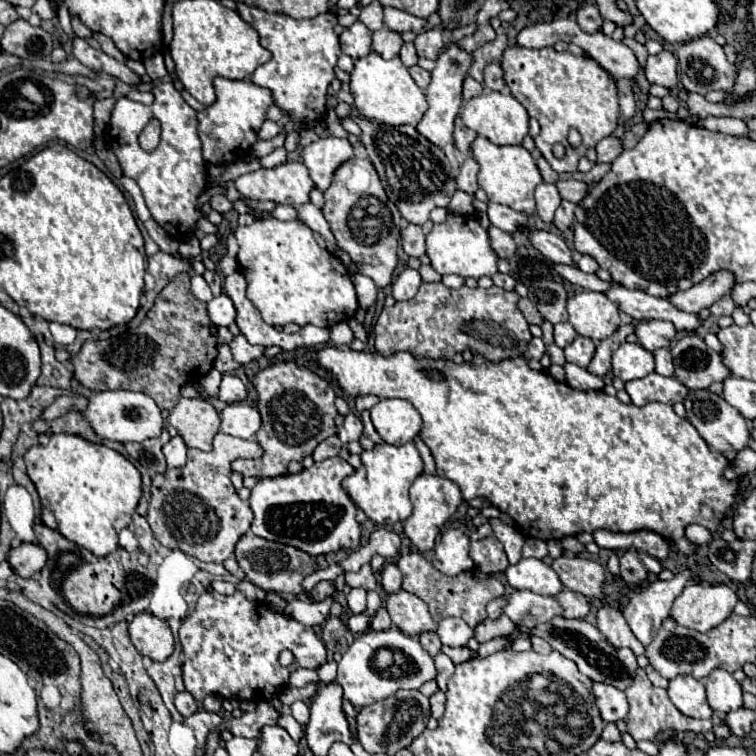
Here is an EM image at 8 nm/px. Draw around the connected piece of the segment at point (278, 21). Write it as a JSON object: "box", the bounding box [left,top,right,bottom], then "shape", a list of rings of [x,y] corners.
{"box":[238,2,340,124],"shape":[[[238,2],[238,12],[260,38],[260,44],[270,50],[272,58],[258,66],[250,76],[250,82],[256,86],[268,88],[276,106],[282,114],[288,114],[290,120],[300,124],[322,122],[326,112],[326,90],[334,78],[334,66],[340,56],[340,42],[334,34],[336,16],[326,12],[310,20],[294,20],[284,14],[262,12],[260,8]]]}

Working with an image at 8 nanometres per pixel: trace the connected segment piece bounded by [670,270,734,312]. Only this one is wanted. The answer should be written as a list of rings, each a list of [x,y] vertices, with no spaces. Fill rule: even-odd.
[[[722,270],[706,278],[702,284],[694,284],[684,292],[676,292],[670,296],[670,302],[682,312],[700,312],[702,308],[710,308],[722,296],[728,296],[732,292],[732,284],[734,276]]]

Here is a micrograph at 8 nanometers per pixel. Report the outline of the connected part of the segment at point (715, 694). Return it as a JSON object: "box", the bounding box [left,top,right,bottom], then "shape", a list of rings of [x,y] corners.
{"box":[706,668,742,714],"shape":[[[716,668],[706,678],[706,700],[714,712],[728,714],[742,706],[742,688],[730,672]]]}

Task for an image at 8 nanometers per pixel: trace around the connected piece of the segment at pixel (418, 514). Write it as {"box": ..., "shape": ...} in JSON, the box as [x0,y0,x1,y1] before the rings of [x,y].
{"box":[404,474,464,552],"shape":[[[420,474],[412,488],[410,488],[410,500],[414,504],[414,512],[412,516],[404,522],[404,534],[410,538],[410,542],[420,550],[420,552],[428,552],[434,548],[436,536],[442,530],[442,526],[454,516],[454,512],[458,510],[458,506],[464,502],[462,494],[458,490],[458,486],[446,478],[440,476],[428,476],[428,474]]]}

